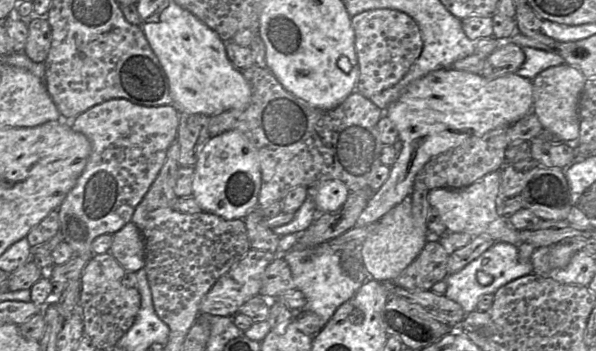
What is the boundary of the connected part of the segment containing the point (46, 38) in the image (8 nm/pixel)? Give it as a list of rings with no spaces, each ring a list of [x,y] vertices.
[[[32,16],[28,21],[28,31],[23,53],[35,63],[44,63],[52,43],[52,29],[47,17]]]

